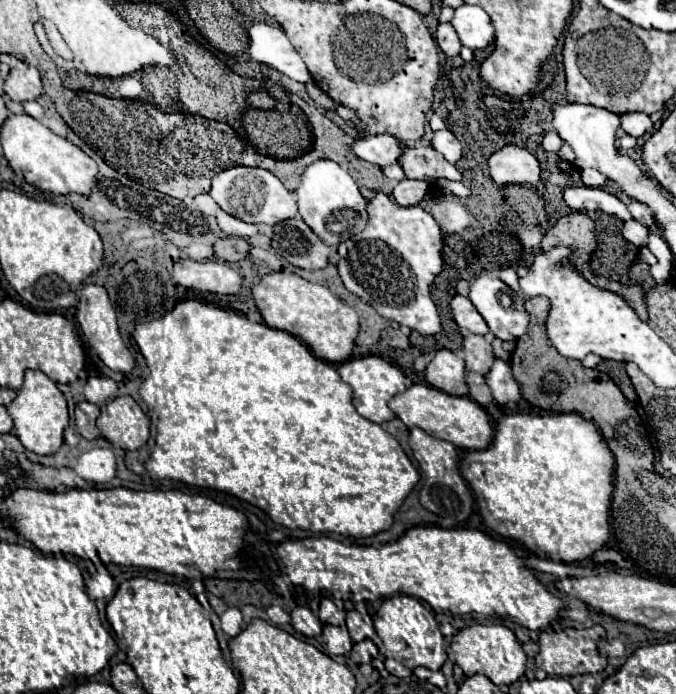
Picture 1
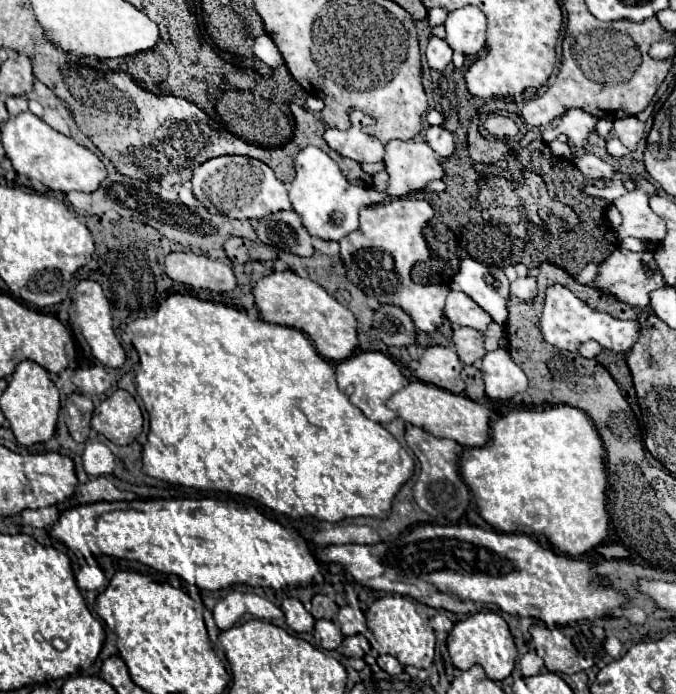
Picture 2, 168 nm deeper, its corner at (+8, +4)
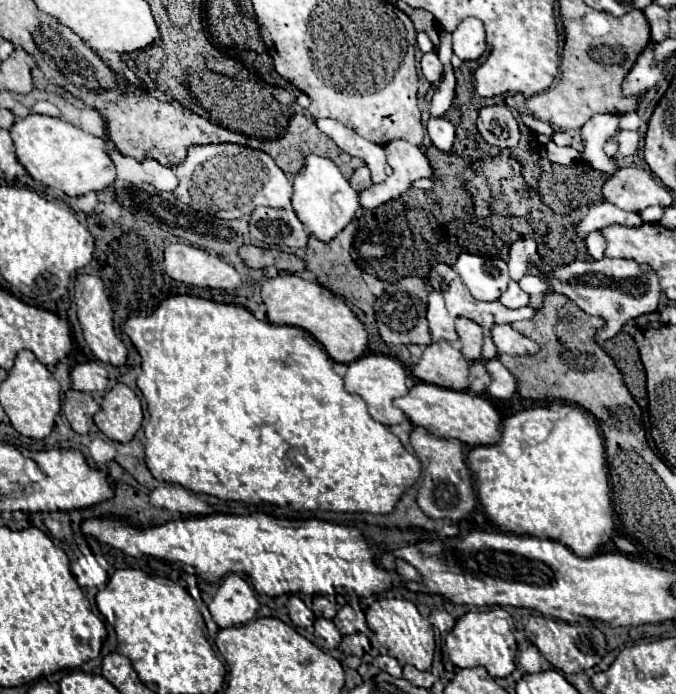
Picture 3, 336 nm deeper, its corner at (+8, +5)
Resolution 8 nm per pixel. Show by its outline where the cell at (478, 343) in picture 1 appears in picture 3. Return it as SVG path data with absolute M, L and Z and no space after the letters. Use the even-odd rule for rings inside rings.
M457 317L455 319L455 329L461 339L461 353L467 361L477 361L481 359L481 347L483 347L483 327L479 327L475 321Z

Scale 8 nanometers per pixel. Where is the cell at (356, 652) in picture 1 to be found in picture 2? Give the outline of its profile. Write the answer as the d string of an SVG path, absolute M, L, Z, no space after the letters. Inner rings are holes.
M361 634L345 637L342 645L337 649L347 657L363 658L371 651L371 645Z

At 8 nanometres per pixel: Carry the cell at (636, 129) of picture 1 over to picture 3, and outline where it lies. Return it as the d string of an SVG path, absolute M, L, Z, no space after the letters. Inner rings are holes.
M619 131L617 143L619 143L619 155L621 157L635 155L637 153L637 143L639 143L639 135L637 135L637 131Z

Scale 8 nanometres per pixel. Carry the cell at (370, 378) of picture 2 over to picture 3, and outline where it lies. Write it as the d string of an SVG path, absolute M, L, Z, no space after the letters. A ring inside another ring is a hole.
M363 355L357 361L349 363L347 375L345 375L345 389L363 397L363 401L369 407L369 415L375 421L379 421L383 425L397 425L405 419L405 413L401 409L397 409L393 405L393 401L397 397L403 397L409 393L405 381L407 381L405 365L399 363L397 359L387 357L387 355Z

